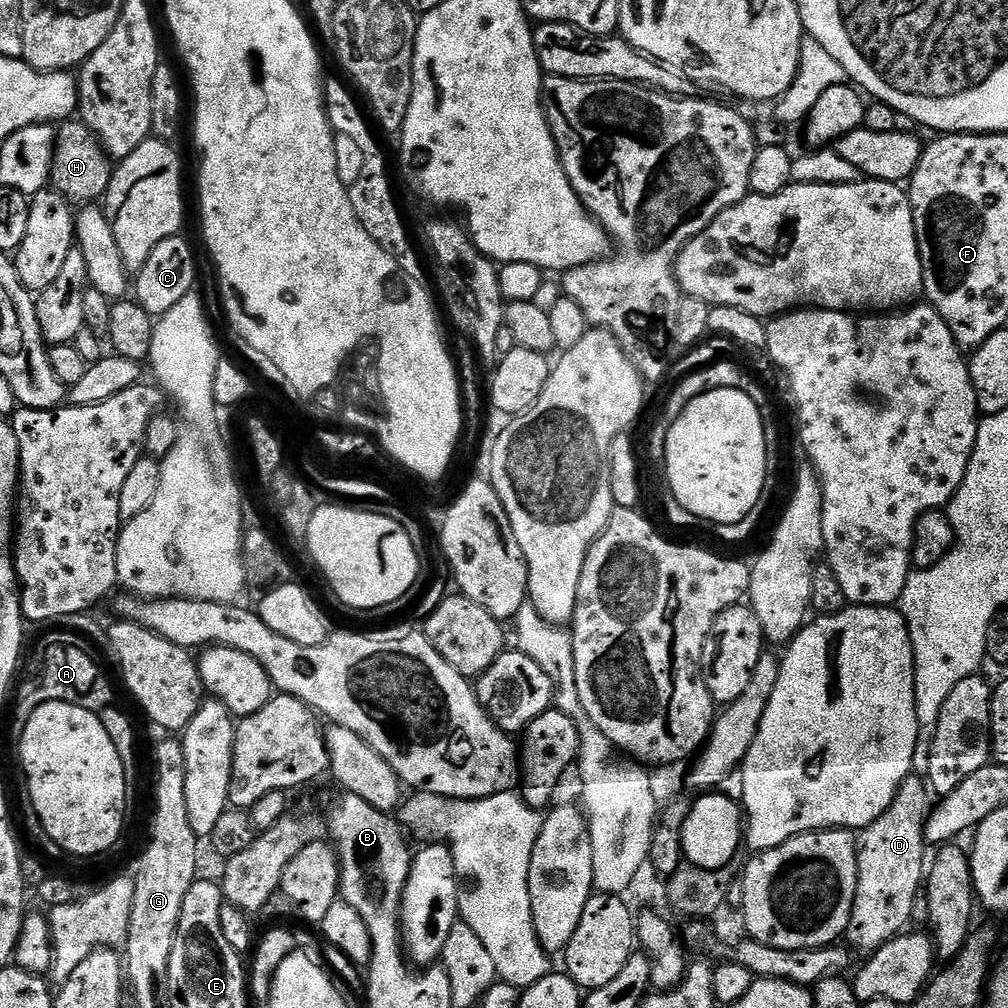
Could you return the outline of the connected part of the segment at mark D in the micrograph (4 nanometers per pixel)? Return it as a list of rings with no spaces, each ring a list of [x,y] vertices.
[[[919,775],[907,776],[894,802],[890,802],[888,809],[859,833],[856,842],[858,890],[846,940],[853,949],[856,947],[863,954],[878,951],[909,927],[908,919],[916,908],[916,895],[919,892],[921,895],[926,880],[924,827],[930,811],[928,796],[929,785]]]

